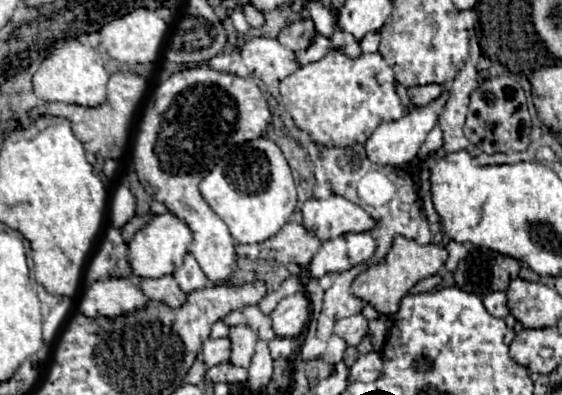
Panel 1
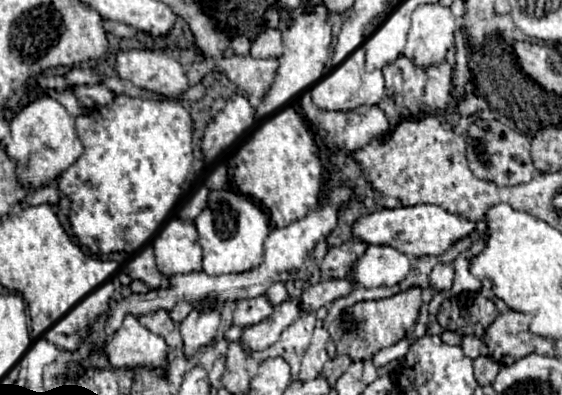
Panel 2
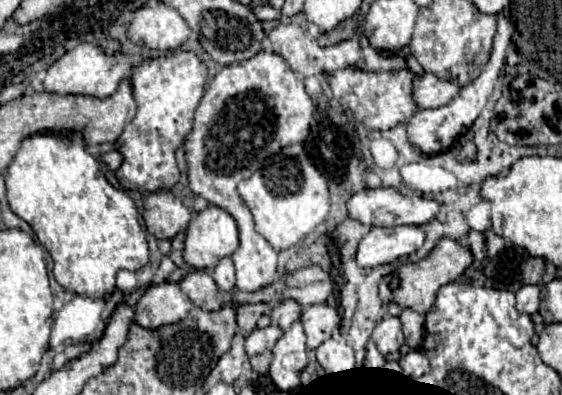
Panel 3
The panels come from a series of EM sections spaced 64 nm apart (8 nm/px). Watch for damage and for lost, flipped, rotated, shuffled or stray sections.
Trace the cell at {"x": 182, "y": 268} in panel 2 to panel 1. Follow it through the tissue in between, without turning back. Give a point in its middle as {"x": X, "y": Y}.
{"x": 159, "y": 249}

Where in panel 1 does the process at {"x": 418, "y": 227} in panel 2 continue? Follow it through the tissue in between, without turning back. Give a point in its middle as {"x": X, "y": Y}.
{"x": 328, "y": 218}

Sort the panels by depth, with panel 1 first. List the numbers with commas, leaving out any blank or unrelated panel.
1, 3, 2

